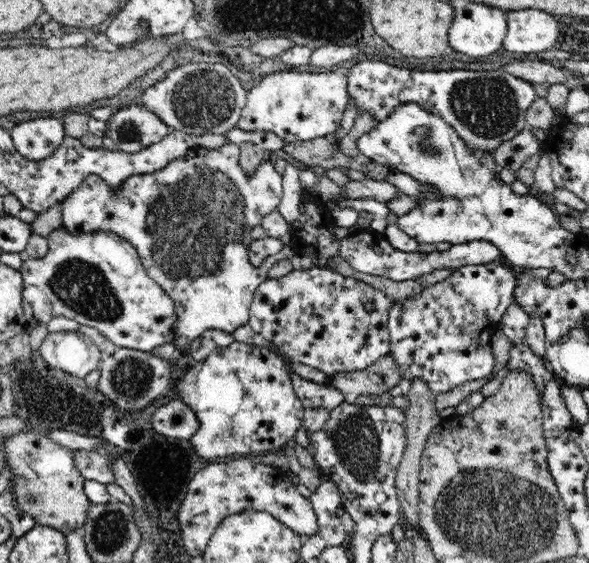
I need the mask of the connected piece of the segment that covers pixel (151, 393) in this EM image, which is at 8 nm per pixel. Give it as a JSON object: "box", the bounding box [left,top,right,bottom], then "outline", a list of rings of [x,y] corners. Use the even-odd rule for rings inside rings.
{"box":[98,347,171,413],"outline":[[[117,347],[113,355],[103,357],[100,369],[101,378],[98,389],[128,413],[135,413],[137,409],[151,405],[151,401],[171,391],[169,360],[163,360],[152,352]]]}

